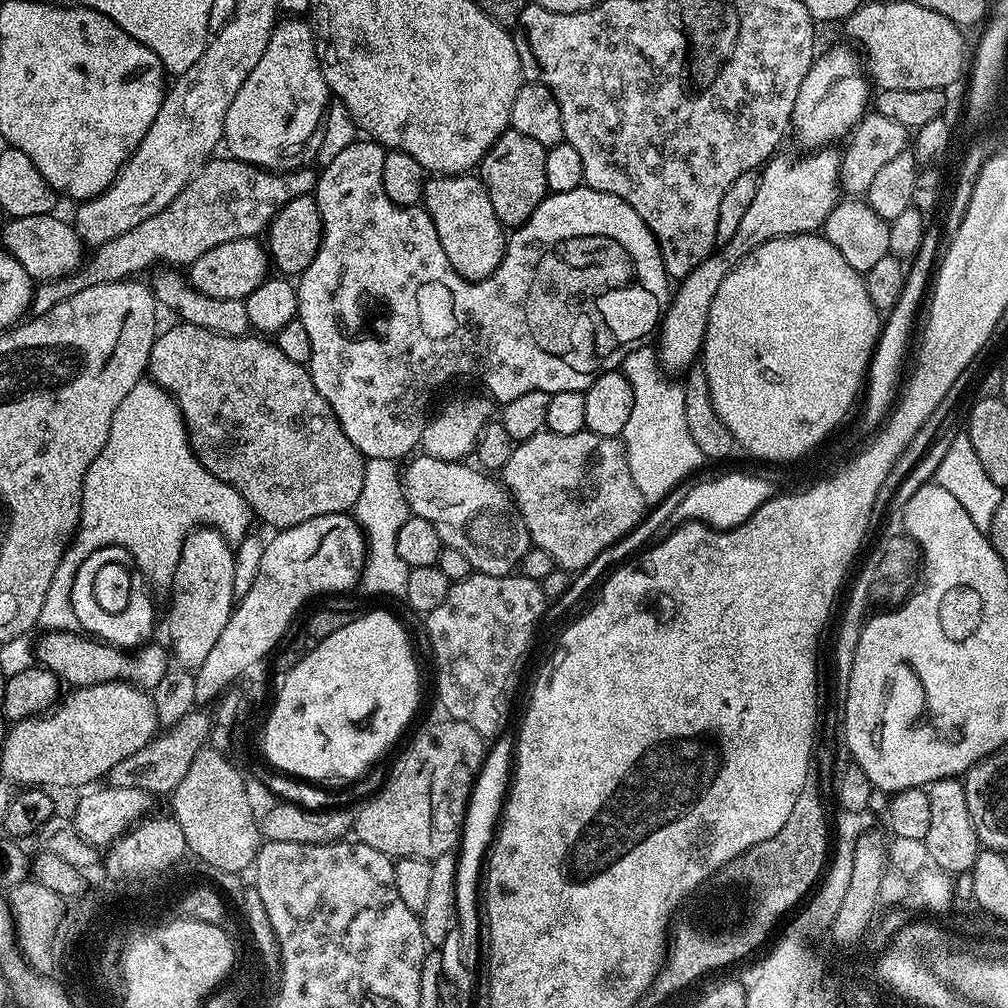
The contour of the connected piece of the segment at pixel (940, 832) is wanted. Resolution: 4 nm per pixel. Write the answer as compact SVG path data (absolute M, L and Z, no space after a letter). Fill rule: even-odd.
M957 777L938 779L927 787L930 805L930 831L922 842L923 851L937 869L957 874L971 872L974 858L982 851L970 810L966 810L965 788Z

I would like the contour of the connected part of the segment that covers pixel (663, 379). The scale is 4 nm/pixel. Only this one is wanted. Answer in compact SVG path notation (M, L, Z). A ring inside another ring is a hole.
M641 346L626 354L622 371L630 382L630 390L634 392L634 407L630 409L630 419L622 433L622 443L626 462L630 466L630 475L634 478L634 486L642 490L642 498L649 505L656 506L680 484L689 479L691 472L696 472L700 464L705 463L702 450L694 446L694 438L690 438L690 430L686 430L686 402L684 390L679 383L676 384L671 375L660 366L660 357L655 347Z

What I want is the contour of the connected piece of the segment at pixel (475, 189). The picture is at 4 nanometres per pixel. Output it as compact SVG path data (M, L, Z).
M433 175L425 179L422 207L434 222L438 242L442 242L442 250L450 266L454 266L459 276L478 281L498 270L506 247L506 228L498 214L494 214L490 194L486 194L486 186L480 181L479 175Z

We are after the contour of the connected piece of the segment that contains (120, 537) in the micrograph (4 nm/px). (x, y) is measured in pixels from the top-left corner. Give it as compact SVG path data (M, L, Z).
M145 378L134 386L134 390L130 390L130 394L126 394L126 398L122 398L122 402L118 406L118 410L114 410L114 418L110 422L110 434L106 438L106 446L102 446L102 450L98 454L98 458L94 458L94 462L90 466L90 470L84 479L82 486L82 498L80 499L80 522L74 533L74 539L65 547L64 555L58 562L58 570L54 570L54 578L50 578L50 590L46 590L46 602L42 602L42 614L40 615L38 624L41 629L51 630L54 632L75 632L78 625L76 615L72 609L72 586L74 578L78 574L80 564L86 562L86 558L94 550L99 548L109 548L111 544L117 544L120 548L125 548L132 556L132 563L138 569L139 574L145 581L151 582L153 585L164 584L171 585L176 567L178 566L178 558L182 554L182 546L184 540L194 529L201 526L211 526L216 531L223 534L224 539L229 542L239 542L249 535L250 528L248 523L253 523L254 513L249 508L248 503L240 496L239 490L234 486L230 486L226 482L222 482L218 478L214 478L214 474L210 474L210 470L206 470L202 466L202 462L198 462L198 458L192 453L192 447L188 444L188 432L184 428L184 415L180 413L180 408L172 399L171 392L167 388L159 388L151 379Z

